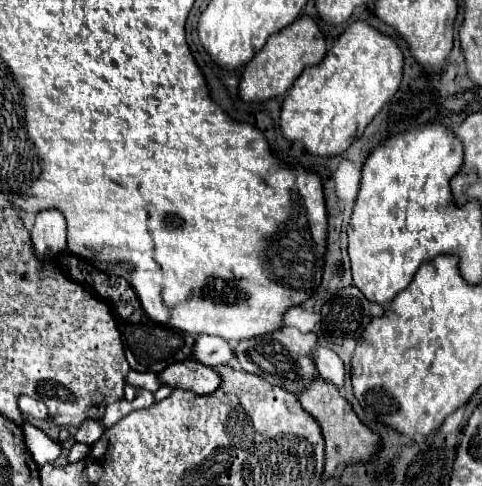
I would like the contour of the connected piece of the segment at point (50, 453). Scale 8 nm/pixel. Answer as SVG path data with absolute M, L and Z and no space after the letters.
M23 422L21 430L25 434L25 446L31 452L33 460L43 466L47 462L55 462L61 454L61 444L51 440L43 430L33 426L31 422Z

